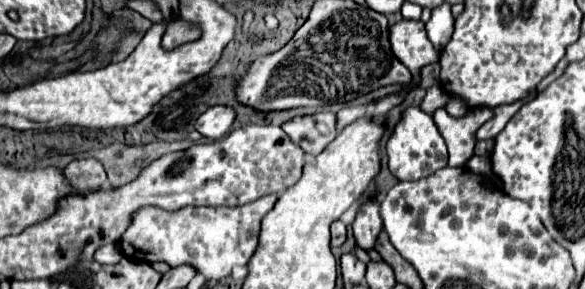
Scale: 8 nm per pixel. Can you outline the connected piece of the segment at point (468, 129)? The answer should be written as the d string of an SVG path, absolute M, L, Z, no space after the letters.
M445 108L436 110L433 120L437 128L441 128L441 136L447 142L449 166L463 166L473 156L475 132L491 116L493 116L493 112L489 108L467 110L466 115L461 118L450 116Z

